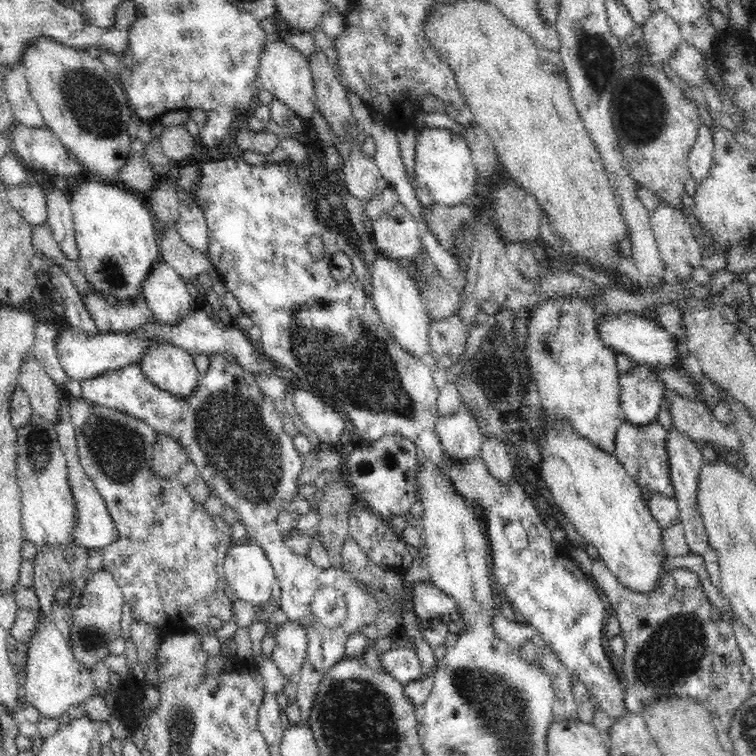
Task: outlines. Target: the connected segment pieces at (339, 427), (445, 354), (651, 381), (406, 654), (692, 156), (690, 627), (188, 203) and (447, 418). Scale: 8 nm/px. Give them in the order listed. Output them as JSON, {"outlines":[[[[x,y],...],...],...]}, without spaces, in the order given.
{"outlines":[[[[306,390],[294,391],[292,400],[300,422],[310,432],[314,432],[320,442],[330,448],[333,443],[339,441],[346,428],[346,422],[332,407]]],[[[458,313],[445,320],[433,321],[429,331],[433,350],[432,366],[448,368],[458,364],[466,350],[470,328]]],[[[637,364],[627,373],[619,375],[619,399],[626,422],[636,428],[646,428],[649,424],[656,423],[658,412],[662,407],[664,390],[661,377],[648,366]]],[[[398,647],[384,653],[384,667],[404,685],[422,680],[422,662],[414,649]]],[[[700,122],[696,140],[687,158],[689,176],[696,184],[708,175],[712,167],[713,136],[708,124]]],[[[600,558],[595,559],[588,575],[606,594],[612,611],[617,614],[621,624],[621,632],[627,645],[621,658],[624,663],[622,676],[626,684],[626,705],[630,713],[643,717],[652,705],[659,705],[660,702],[686,701],[700,705],[712,718],[713,729],[723,749],[733,752],[729,738],[730,722],[739,706],[752,696],[753,673],[737,646],[730,623],[719,609],[706,599],[698,575],[689,569],[676,569],[665,582],[665,594],[651,597],[636,596],[624,588]]],[[[185,195],[180,199],[180,220],[177,232],[193,250],[208,256],[210,252],[210,231],[208,222],[193,197]]],[[[465,402],[454,412],[440,415],[435,429],[448,455],[456,459],[470,459],[481,451],[483,432],[478,418]]]]}

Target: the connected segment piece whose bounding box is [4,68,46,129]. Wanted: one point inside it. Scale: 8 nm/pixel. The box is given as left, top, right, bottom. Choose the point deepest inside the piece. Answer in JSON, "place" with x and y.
{"place":[25,109]}

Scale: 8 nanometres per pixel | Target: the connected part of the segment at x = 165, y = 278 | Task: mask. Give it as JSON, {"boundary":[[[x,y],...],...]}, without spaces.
{"boundary":[[[167,262],[156,263],[143,284],[144,302],[153,318],[161,324],[176,325],[187,318],[193,311],[190,302],[192,288]]]}

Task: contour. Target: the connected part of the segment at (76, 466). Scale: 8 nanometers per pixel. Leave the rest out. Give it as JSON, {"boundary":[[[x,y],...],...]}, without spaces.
{"boundary":[[[62,396],[62,418],[61,425],[54,426],[58,443],[62,446],[62,451],[68,464],[68,481],[71,482],[72,493],[75,495],[77,510],[79,511],[79,530],[75,534],[75,544],[82,546],[88,551],[101,550],[103,551],[107,546],[116,542],[118,538],[118,529],[115,525],[115,520],[110,514],[107,504],[101,497],[101,494],[96,490],[94,483],[86,474],[86,471],[80,463],[80,457],[77,454],[77,439],[75,437],[74,427],[72,426],[71,416],[69,415],[68,407],[69,397]]]}

